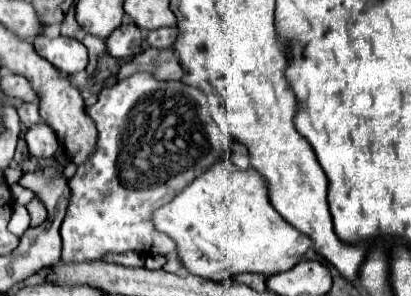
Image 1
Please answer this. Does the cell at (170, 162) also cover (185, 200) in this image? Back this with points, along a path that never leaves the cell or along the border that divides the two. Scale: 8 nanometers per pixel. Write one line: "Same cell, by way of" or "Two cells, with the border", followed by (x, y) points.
Two cells, with the border (152, 222), (151, 216), (155, 210), (171, 202), (183, 188), (186, 188), (193, 180), (201, 176), (209, 166), (214, 165)

